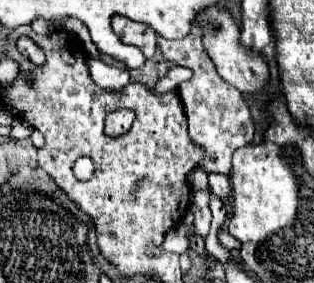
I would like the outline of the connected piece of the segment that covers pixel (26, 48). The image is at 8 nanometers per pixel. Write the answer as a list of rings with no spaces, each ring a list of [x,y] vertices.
[[[28,37],[18,39],[18,51],[20,51],[26,59],[30,59],[32,63],[44,63],[44,53],[42,53],[42,49],[40,49],[32,39],[28,39]]]

